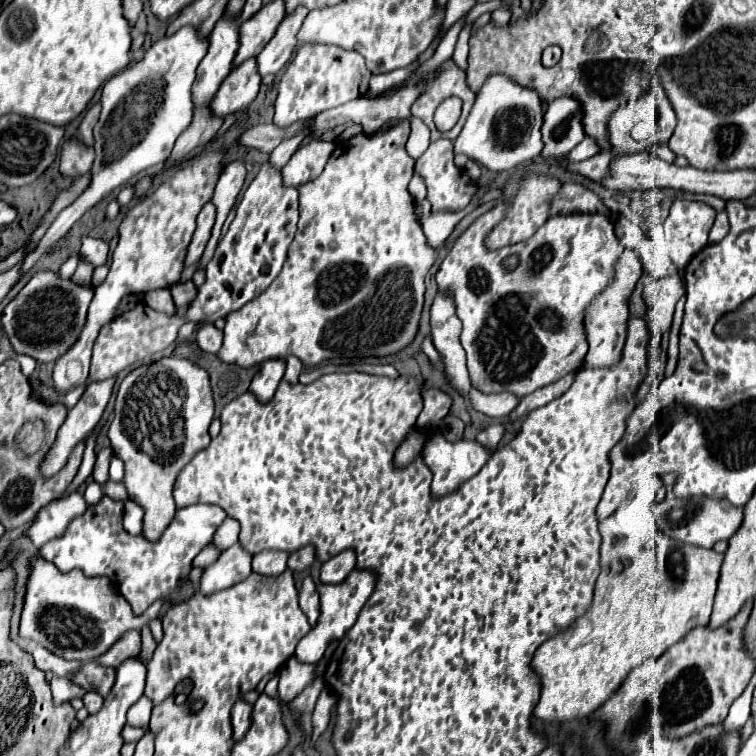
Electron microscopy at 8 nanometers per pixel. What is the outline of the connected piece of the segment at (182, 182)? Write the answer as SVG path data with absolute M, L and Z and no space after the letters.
M208 153L198 157L196 161L184 165L176 175L164 181L158 189L146 195L134 209L128 211L120 225L120 241L112 255L112 267L102 285L94 287L94 299L88 309L86 325L78 337L78 341L54 363L54 391L68 393L74 387L84 387L88 383L92 341L96 341L96 333L100 327L116 315L116 309L122 297L132 293L148 293L152 289L172 287L184 269L184 253L196 229L196 215L202 205L212 199L214 185L220 175L222 153Z

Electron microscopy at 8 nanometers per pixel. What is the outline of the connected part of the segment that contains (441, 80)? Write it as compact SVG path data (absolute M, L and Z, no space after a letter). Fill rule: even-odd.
M446 59L440 67L438 67L438 73L436 77L432 79L424 79L420 81L420 85L424 87L424 93L414 101L412 105L412 115L422 119L430 131L432 131L432 141L440 139L440 137L448 137L448 139L456 139L462 125L466 123L466 117L474 105L474 99L476 95L468 89L466 85L466 75L464 71L452 61L452 59ZM446 97L460 97L464 101L462 105L462 115L458 119L458 123L448 131L448 133L440 133L436 127L434 127L434 121L432 121L432 115L434 115L434 109L446 99Z

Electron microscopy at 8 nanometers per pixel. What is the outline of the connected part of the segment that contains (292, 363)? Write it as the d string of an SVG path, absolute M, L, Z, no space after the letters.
M288 357L286 359L286 373L284 373L284 381L288 381L288 383L298 383L298 375L302 373L302 363L300 363L300 359L298 357Z

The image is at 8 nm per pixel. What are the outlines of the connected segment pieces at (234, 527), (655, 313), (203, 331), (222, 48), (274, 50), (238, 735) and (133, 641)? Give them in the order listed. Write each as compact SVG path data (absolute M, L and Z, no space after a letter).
M226 517L214 535L214 543L218 549L228 549L238 542L240 524L232 517Z
M656 279L646 283L644 287L644 301L646 301L646 317L650 329L650 357L660 357L660 339L662 333L672 323L672 313L676 301L684 295L682 279Z
M204 323L196 331L196 341L204 353L218 353L222 339L224 339L224 333L216 329L212 323Z
M218 21L208 37L208 53L198 65L196 81L192 85L194 107L206 107L214 99L222 81L232 71L232 59L238 49L238 23L228 25L228 21Z
M296 9L296 13L284 17L284 21L278 25L276 35L268 41L268 45L256 57L260 77L264 77L268 73L278 73L286 65L286 61L292 57L292 51L298 45L296 33L298 33L306 13L308 13L306 9Z
M238 701L232 709L232 729L234 729L234 741L240 741L248 727L252 725L252 705L246 701Z
M130 629L106 653L96 657L94 661L102 667L118 667L120 661L124 661L126 657L134 657L138 653L140 653L140 631Z

